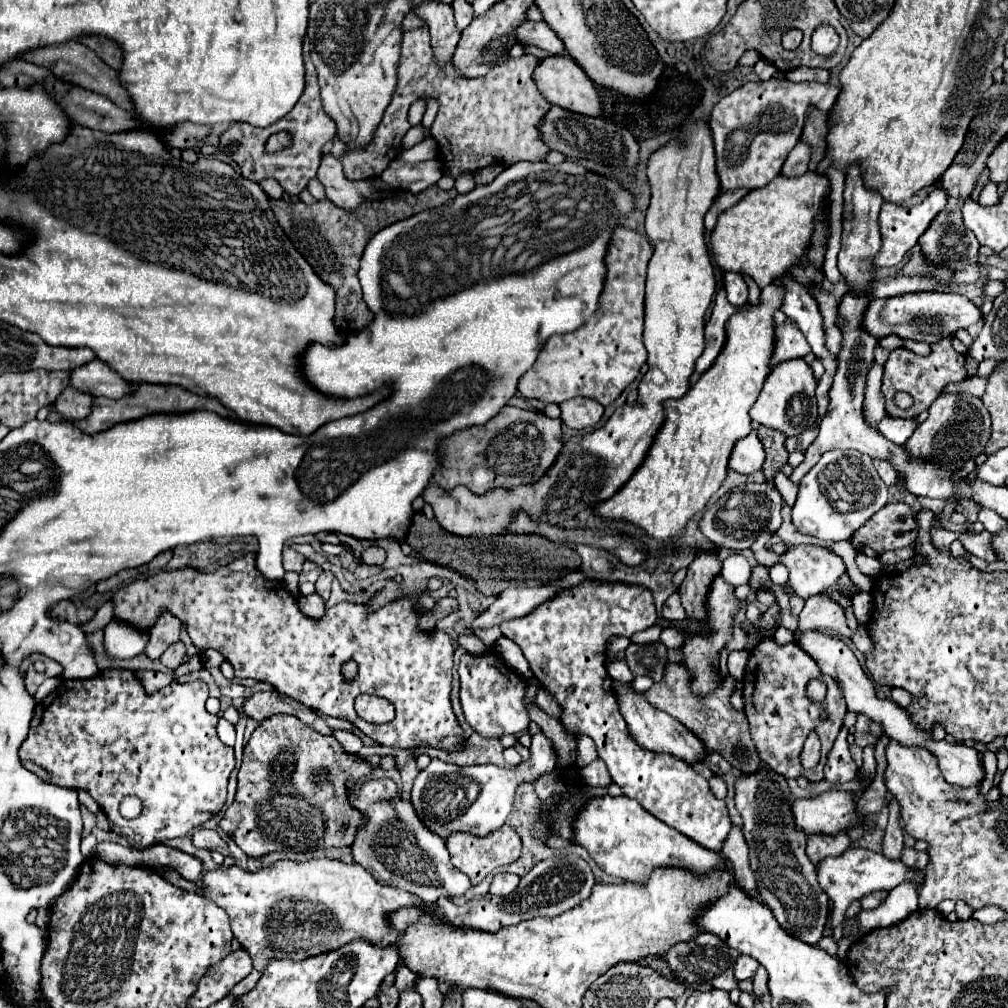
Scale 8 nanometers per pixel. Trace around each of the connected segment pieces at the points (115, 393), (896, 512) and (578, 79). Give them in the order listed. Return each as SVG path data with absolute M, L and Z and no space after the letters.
M92 360L92 364L84 364L72 372L70 386L90 392L92 396L106 396L106 398L124 398L134 392L132 384L126 382L118 372L114 372L102 360Z
M906 502L886 504L864 524L852 544L866 556L880 556L886 550L898 550L914 544L918 534L916 514Z
M566 54L562 56L548 56L540 62L540 66L534 70L534 82L540 90L540 94L554 106L560 106L570 112L578 112L584 116L604 116L604 108L600 102L600 94L594 86L594 82L586 76L586 72Z

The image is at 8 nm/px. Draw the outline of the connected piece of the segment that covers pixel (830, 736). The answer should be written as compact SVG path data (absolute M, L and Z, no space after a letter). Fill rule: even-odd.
M764 638L750 654L746 676L744 676L744 700L746 700L746 716L750 722L752 740L760 754L760 760L778 772L784 778L808 778L810 782L824 780L824 764L826 756L834 746L834 740L842 728L842 720L846 716L844 696L830 676L822 676L816 668L814 660L802 652L794 642L786 646L778 646L772 638ZM812 678L822 678L830 690L830 700L812 702L806 694L806 686ZM828 712L828 720L822 720L820 714ZM810 732L816 732L822 742L822 758L816 768L804 770L800 764L802 744Z

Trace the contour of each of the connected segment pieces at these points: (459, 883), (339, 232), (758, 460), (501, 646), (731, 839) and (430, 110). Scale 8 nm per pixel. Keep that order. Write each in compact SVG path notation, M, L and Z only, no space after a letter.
M380 778L350 784L348 802L368 818L368 822L356 830L354 842L350 844L352 860L364 866L376 882L412 892L428 904L440 896L454 898L468 890L470 882L450 864L450 854L442 838L422 824L412 802L400 796L394 780Z
M430 186L428 190L420 194L410 194L400 190L394 194L394 198L382 200L382 202L366 202L358 212L342 212L340 208L334 208L330 200L320 200L314 204L304 204L304 202L284 202L284 200L270 200L270 208L286 232L286 236L292 240L296 250L308 260L308 264L314 268L314 272L336 290L336 328L344 336L360 332L366 328L372 320L374 314L362 300L362 288L358 282L358 268L360 268L360 258L362 252L368 244L368 240L382 228L406 220L422 210L432 210L438 208L458 196L456 190L444 192L438 186Z
M750 432L748 436L740 438L734 444L728 466L730 466L730 470L742 472L742 474L752 474L762 468L762 460L764 460L762 442L758 440L756 432Z
M500 636L500 638L498 638L498 642L496 642L496 652L500 652L502 658L504 658L518 674L522 674L526 680L532 678L532 676L530 676L528 662L526 662L522 650L520 650L514 642L510 642L506 636Z
M732 826L730 834L726 836L726 840L722 844L720 854L726 856L726 860L730 862L738 888L742 888L748 896L758 898L754 872L750 870L750 860L748 860L748 844L746 844L742 830L738 826Z
M428 100L428 108L426 108L426 114L424 114L424 120L422 120L422 126L424 126L424 130L426 130L426 138L430 136L430 126L432 126L432 122L434 122L436 110L438 110L438 102L436 102L436 100Z

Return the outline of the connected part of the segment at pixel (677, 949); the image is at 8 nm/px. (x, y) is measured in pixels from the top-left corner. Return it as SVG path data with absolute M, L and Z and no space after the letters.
M700 932L692 942L682 942L682 944L676 944L668 956L662 956L670 968L674 970L676 978L684 984L710 984L714 988L720 988L720 990L734 990L738 988L738 982L734 978L734 964L738 960L740 952L730 948L724 940L720 940L716 934L710 934L710 932Z

